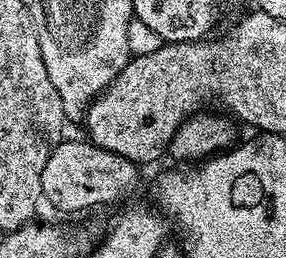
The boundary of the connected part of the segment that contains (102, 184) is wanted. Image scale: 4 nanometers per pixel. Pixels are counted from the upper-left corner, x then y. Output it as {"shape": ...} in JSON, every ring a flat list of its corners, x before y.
{"shape":[[69,143,58,144,42,174,42,194,45,202,51,203,58,211,86,211,101,203,114,203,122,199,134,187,139,168,129,159,120,157,108,149,100,149,96,144]]}

